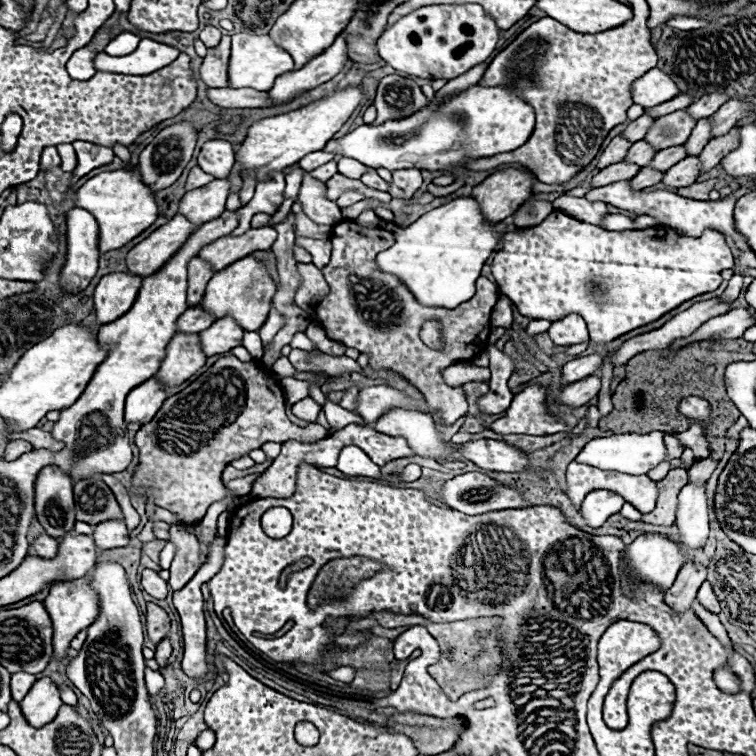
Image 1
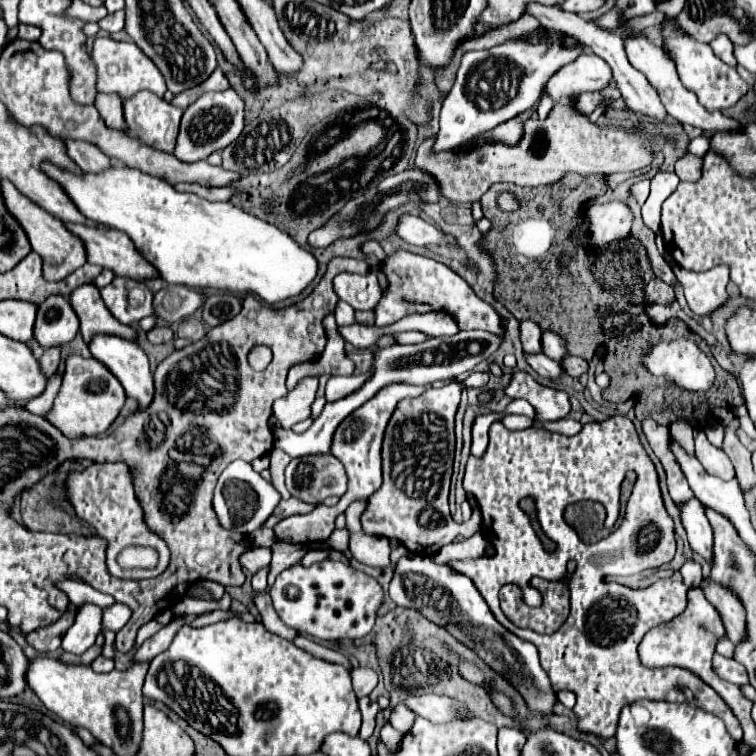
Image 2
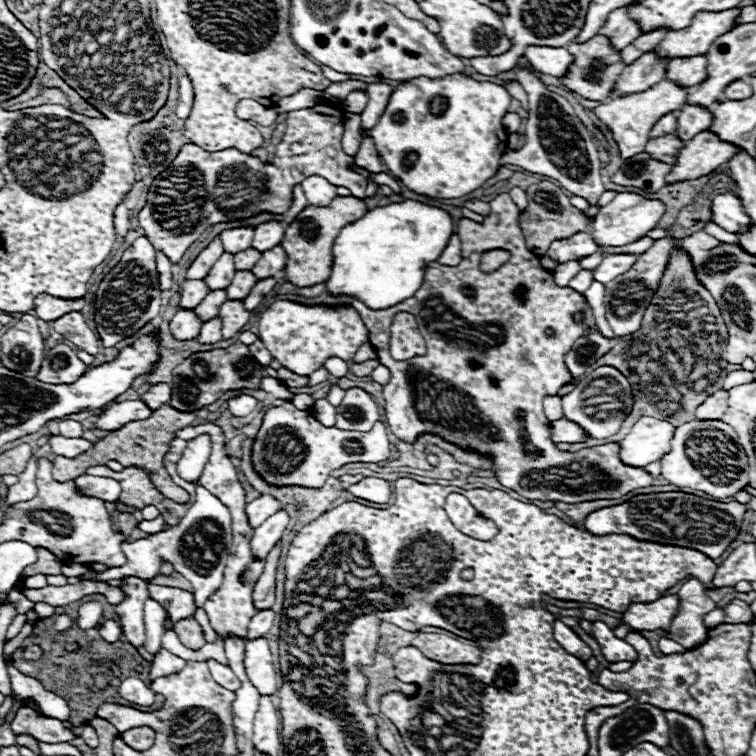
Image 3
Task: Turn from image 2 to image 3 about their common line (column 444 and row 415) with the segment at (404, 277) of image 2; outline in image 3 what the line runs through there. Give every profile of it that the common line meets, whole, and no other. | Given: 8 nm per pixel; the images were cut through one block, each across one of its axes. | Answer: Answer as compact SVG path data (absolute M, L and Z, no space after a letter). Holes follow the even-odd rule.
M284 402L282 406L274 406L266 412L262 428L256 434L252 448L254 468L266 482L276 486L308 486L308 488L324 486L328 476L344 464L352 462L378 464L388 460L388 456L390 442L386 436L386 426L382 422L376 422L372 430L366 434L328 428L320 424L308 410L294 408L292 402Z

